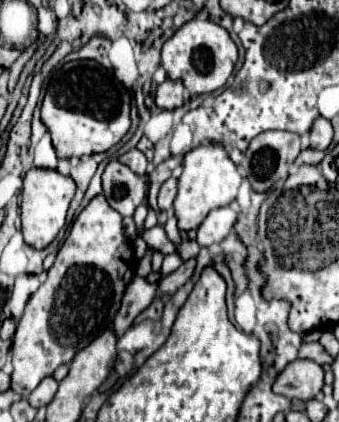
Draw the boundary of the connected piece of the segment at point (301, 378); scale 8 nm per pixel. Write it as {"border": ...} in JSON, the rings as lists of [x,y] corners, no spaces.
{"border":[[[293,360],[275,380],[273,392],[289,400],[311,400],[323,388],[323,368],[313,360]]]}

